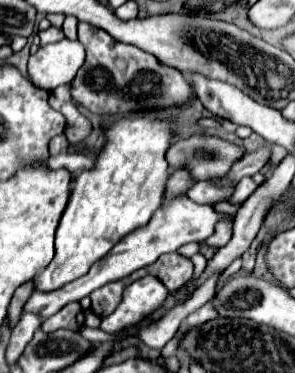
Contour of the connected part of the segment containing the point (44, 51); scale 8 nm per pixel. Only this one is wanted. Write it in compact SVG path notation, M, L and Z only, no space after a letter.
M60 40L58 44L40 46L36 54L28 60L28 78L30 84L52 92L62 84L68 84L74 80L78 68L84 62L84 48L76 40Z

